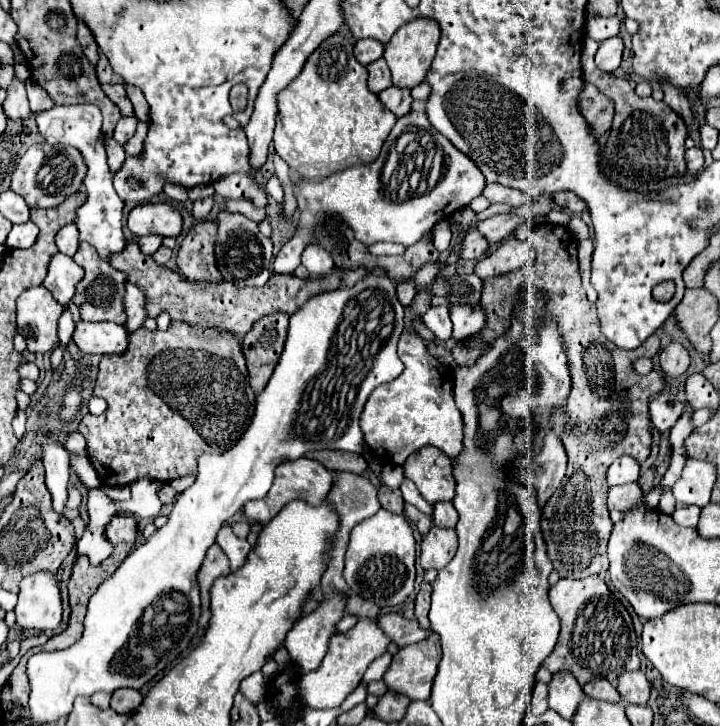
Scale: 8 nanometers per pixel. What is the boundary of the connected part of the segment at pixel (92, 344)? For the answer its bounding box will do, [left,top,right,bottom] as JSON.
[72,320,128,354]

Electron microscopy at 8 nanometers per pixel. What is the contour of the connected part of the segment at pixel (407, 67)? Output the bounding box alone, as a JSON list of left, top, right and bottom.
[384,18,440,90]

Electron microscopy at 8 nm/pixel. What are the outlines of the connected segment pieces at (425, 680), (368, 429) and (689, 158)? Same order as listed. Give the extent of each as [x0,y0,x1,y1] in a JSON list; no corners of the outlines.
[[384,632,440,700],[360,332,464,466],[686,148,704,174]]

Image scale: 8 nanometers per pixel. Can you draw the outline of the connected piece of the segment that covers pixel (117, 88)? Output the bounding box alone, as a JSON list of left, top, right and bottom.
[102,84,134,116]

